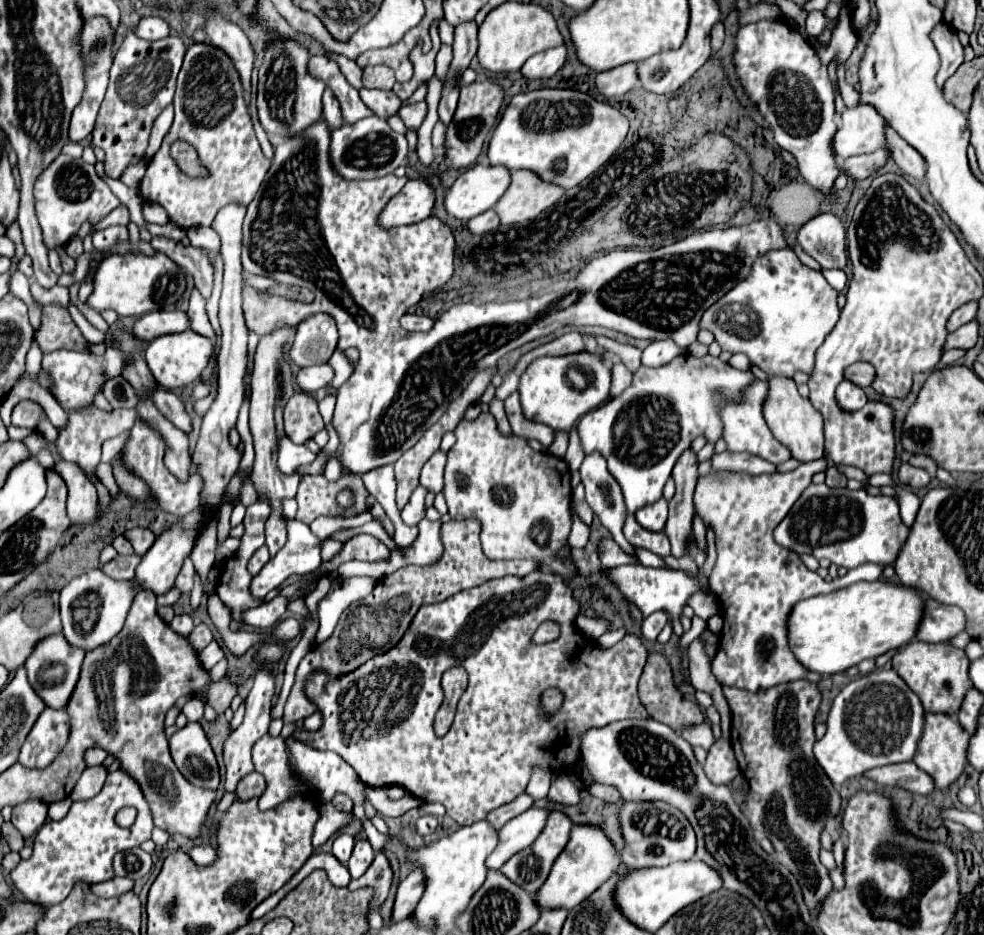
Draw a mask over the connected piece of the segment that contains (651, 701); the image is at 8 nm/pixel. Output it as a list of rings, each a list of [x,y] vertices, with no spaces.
[[[651,654],[647,658],[647,666],[645,666],[645,670],[641,674],[641,680],[639,680],[639,696],[641,696],[643,704],[649,708],[649,712],[653,714],[653,718],[657,718],[659,722],[665,722],[667,726],[671,726],[677,732],[681,728],[695,726],[695,724],[701,724],[705,720],[699,704],[685,700],[683,692],[679,690],[679,686],[673,680],[669,660],[663,654]]]

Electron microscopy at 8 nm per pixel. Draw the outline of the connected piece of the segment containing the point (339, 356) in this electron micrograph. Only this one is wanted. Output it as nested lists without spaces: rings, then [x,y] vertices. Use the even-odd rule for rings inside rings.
[[[337,348],[335,354],[331,356],[329,364],[331,364],[333,372],[335,372],[333,380],[329,382],[329,388],[331,388],[331,390],[337,390],[345,380],[349,380],[349,376],[353,374],[353,368],[351,368],[351,362],[345,358],[345,354],[343,354],[339,348]]]

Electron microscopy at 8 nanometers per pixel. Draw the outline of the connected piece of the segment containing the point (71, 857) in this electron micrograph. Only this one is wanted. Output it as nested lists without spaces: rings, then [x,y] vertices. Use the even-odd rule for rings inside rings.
[[[113,770],[107,774],[105,786],[95,798],[73,802],[69,814],[63,820],[49,820],[43,824],[43,828],[35,834],[31,858],[21,860],[11,870],[11,880],[25,900],[39,904],[59,904],[69,896],[77,880],[97,884],[113,878],[113,856],[149,840],[151,830],[151,810],[141,794],[141,788],[125,772]],[[123,806],[139,808],[137,820],[131,828],[121,828],[114,821],[117,810]]]

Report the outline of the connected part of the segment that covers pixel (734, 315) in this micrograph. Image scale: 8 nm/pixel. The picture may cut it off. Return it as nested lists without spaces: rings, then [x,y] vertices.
[[[781,248],[759,256],[753,262],[749,276],[731,288],[713,308],[705,312],[701,318],[701,328],[711,330],[719,346],[731,354],[743,352],[751,358],[751,362],[765,370],[769,376],[783,376],[793,378],[797,372],[811,374],[815,364],[815,352],[823,344],[825,336],[833,330],[839,320],[839,306],[837,306],[837,290],[833,290],[821,272],[807,268],[795,256],[791,248]]]

